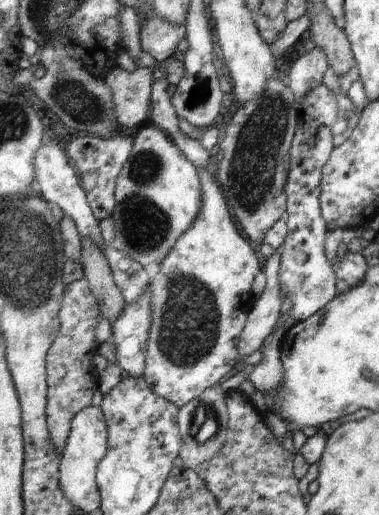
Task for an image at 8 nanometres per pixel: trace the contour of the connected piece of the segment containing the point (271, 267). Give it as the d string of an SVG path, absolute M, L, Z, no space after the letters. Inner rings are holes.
M279 249L266 259L266 265L262 270L268 279L264 293L251 307L244 330L238 341L238 353L240 353L241 359L260 349L264 339L272 333L277 324L278 313L284 299L278 277L280 261Z

